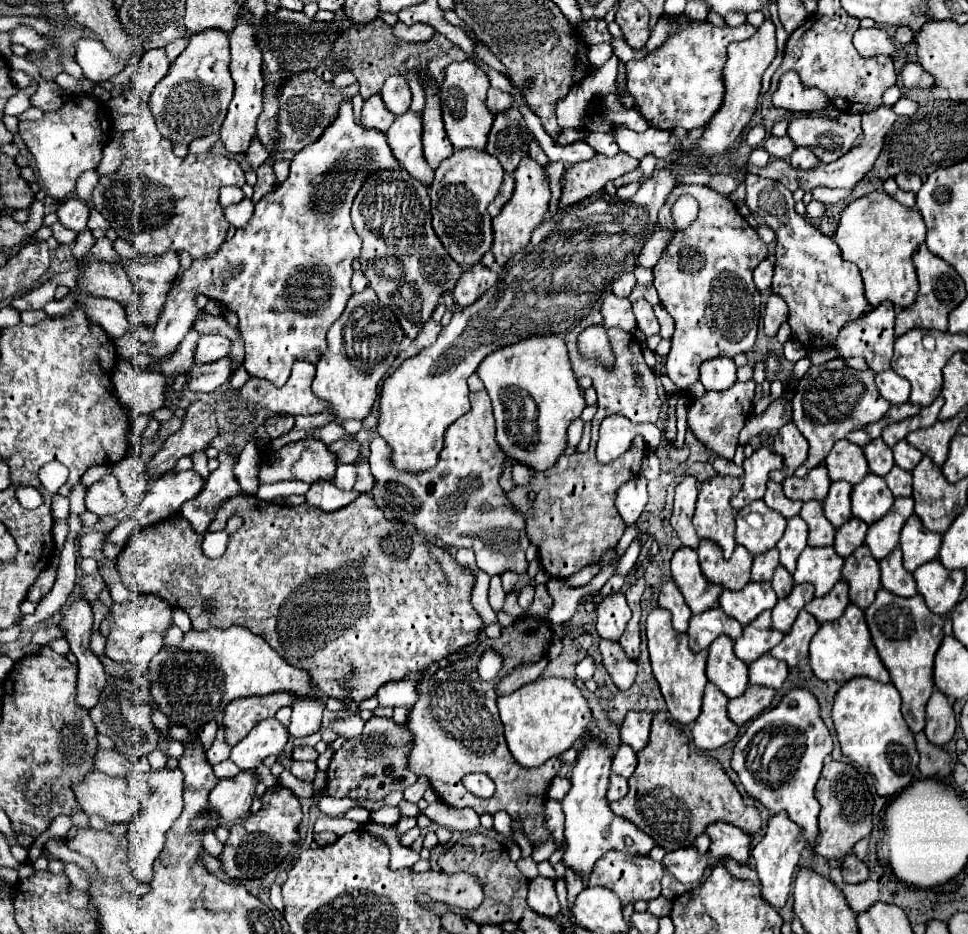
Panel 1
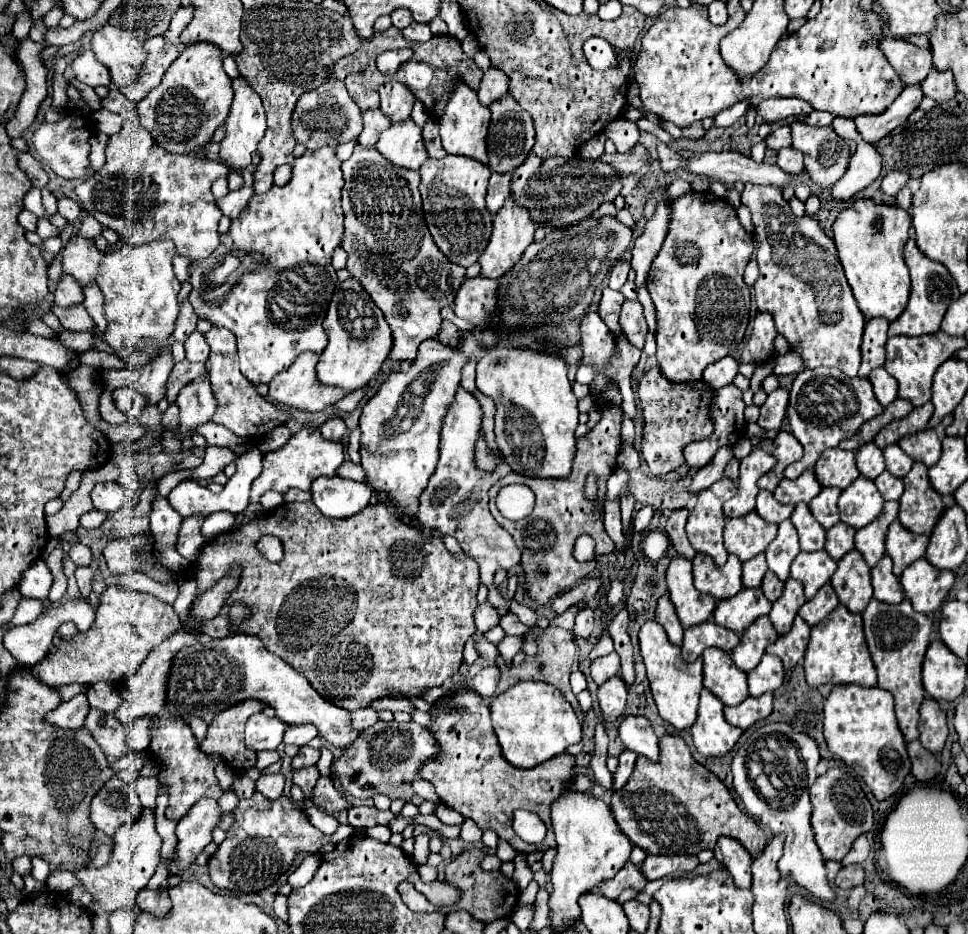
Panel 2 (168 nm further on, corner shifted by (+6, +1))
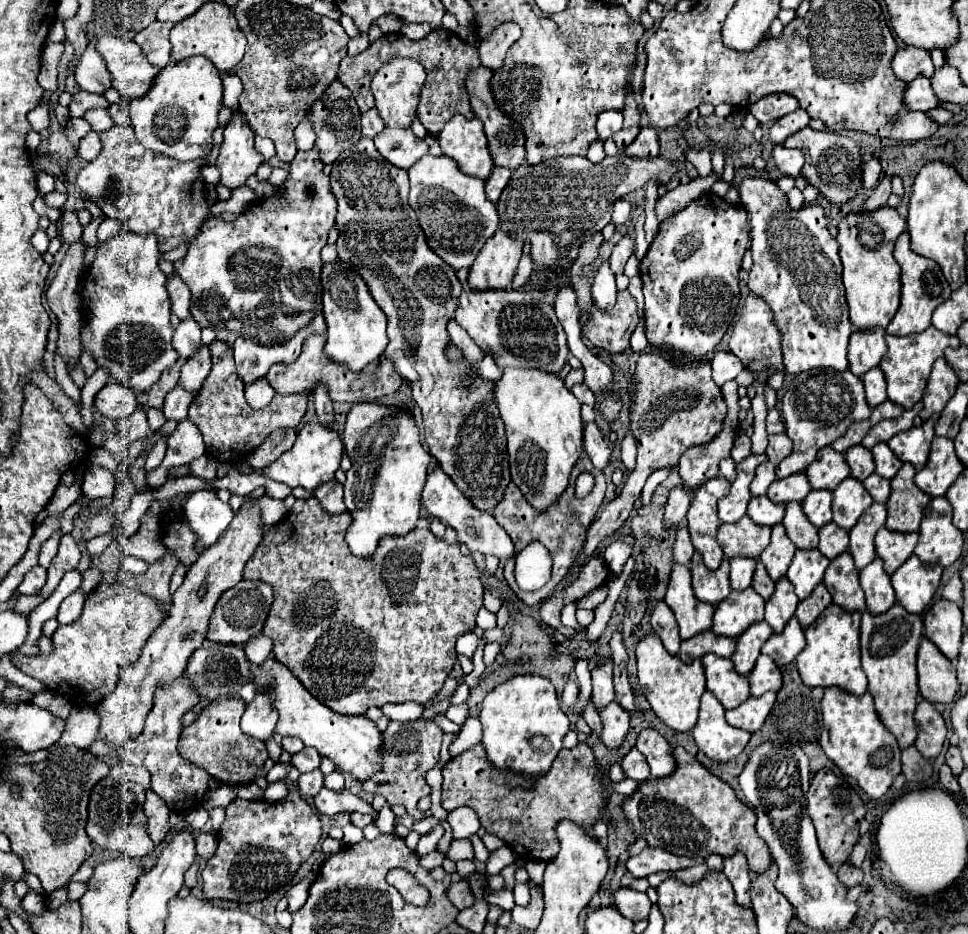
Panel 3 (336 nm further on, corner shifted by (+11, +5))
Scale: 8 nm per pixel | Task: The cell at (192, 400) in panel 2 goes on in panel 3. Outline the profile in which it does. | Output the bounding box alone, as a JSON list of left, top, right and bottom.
[180,345,210,395]

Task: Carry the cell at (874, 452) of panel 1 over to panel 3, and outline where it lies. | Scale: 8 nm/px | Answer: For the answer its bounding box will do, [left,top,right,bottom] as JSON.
[846,445,874,481]

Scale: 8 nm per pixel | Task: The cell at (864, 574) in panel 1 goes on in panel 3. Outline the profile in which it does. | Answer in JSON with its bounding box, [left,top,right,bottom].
[824,553,864,611]

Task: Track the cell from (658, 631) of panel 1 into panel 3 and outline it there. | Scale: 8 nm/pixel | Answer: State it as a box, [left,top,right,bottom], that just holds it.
[636,633,706,731]

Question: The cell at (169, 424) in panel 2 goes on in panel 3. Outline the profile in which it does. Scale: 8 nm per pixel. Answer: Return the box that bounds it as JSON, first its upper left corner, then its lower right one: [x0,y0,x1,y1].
[164,385,194,421]

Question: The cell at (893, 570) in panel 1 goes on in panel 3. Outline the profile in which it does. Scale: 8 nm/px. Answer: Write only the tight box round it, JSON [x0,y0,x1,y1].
[860,557,896,615]

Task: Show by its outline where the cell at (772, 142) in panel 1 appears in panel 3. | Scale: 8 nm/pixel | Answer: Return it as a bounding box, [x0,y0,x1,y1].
[770,107,810,143]

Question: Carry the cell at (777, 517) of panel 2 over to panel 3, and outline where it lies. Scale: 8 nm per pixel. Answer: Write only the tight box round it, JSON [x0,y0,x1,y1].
[748,497,786,525]

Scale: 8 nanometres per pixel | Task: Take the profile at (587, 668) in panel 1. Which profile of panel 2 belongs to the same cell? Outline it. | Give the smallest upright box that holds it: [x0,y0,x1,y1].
[571,669,587,695]

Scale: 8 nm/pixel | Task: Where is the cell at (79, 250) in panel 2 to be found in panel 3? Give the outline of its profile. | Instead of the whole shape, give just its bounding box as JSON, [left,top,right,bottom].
[60,211,82,243]

